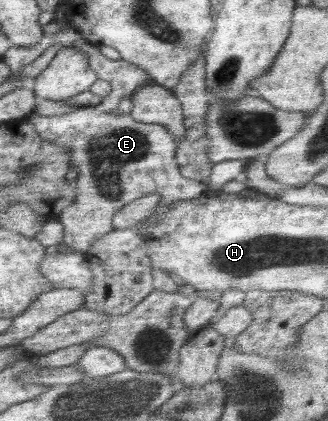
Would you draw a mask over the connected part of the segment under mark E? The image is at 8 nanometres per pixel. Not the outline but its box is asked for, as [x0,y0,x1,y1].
[26,39,207,252]

